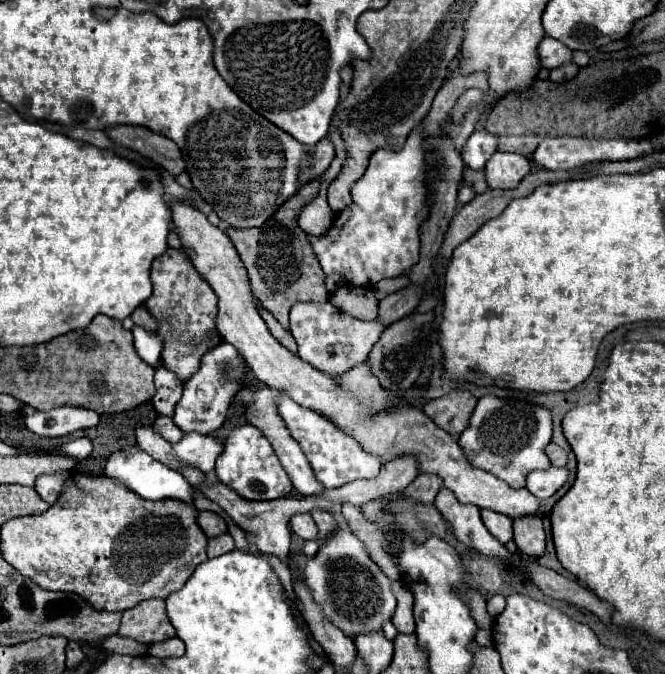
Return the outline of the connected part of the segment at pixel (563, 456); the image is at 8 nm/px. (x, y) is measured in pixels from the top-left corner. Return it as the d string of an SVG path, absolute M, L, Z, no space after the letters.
M551 442L551 444L545 448L545 454L549 456L549 460L551 460L553 466L567 466L567 452L565 452L563 448L559 448L557 444Z

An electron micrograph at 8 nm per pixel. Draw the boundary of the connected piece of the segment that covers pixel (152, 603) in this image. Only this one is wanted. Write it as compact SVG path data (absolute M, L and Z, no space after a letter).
M143 600L137 606L123 612L119 632L125 638L133 638L139 644L155 644L175 636L175 628L167 618L165 600Z

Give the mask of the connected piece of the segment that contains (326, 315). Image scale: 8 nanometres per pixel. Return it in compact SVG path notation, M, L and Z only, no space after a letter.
M297 302L291 308L291 334L299 346L299 358L331 376L343 374L345 370L363 362L383 330L385 326L381 326L381 322L357 320L345 312L339 312L339 308L335 308L331 302Z

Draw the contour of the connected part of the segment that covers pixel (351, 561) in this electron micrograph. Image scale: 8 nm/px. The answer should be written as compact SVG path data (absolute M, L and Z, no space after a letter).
M329 510L335 520L335 528L321 538L317 554L305 564L303 578L311 590L313 600L321 606L321 612L333 626L343 630L349 638L359 634L381 632L385 620L391 620L397 600L391 592L393 580L371 560L365 544L349 530L343 514Z

